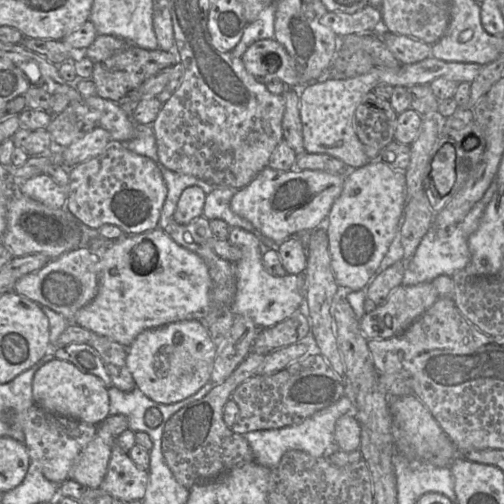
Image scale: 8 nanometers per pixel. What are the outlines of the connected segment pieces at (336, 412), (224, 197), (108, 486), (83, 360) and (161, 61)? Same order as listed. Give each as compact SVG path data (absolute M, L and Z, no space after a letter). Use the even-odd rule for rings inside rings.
M347 396L341 397L337 402L327 408L315 412L299 424L282 427L279 429L257 430L242 434L248 441L255 461L269 469L275 468L282 456L289 450L303 451L314 457L323 456L327 449L335 445L334 431L337 420L351 413L352 402Z
M216 187L206 195L203 216L208 220L220 219L230 227L239 227L250 233L257 233L256 228L246 219L235 214L230 202L234 194L239 191L230 187Z
M114 443L106 474L99 488L128 503L133 500L142 500L148 480L148 470L137 466L128 454Z
M70 343L53 347L53 354L56 359L66 360L80 371L97 376L107 389L113 387L99 353L92 346L86 343Z
M176 44L171 51L146 50L137 46L129 46L104 61L95 62L91 80L95 83L97 96L118 103L147 78L166 67L173 67L179 62L180 55Z

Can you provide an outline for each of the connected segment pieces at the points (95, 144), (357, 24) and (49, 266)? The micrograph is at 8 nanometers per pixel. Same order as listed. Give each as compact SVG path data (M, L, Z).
M95 127L82 138L64 147L62 162L65 167L73 166L101 154L112 142L110 133L102 128Z
M370 4L352 14L328 11L321 22L339 38L353 33L382 34L386 31L382 26L381 12Z
M79 247L68 251L55 259L50 259L42 268L18 279L13 291L60 313L69 322L74 321L79 309L95 297L98 290L96 263L102 251L92 251L88 247Z

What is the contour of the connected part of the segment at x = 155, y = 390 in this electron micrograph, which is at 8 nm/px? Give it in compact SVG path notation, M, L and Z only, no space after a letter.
M197 319L171 322L142 331L127 348L126 364L135 385L161 404L181 401L211 380L217 346Z

